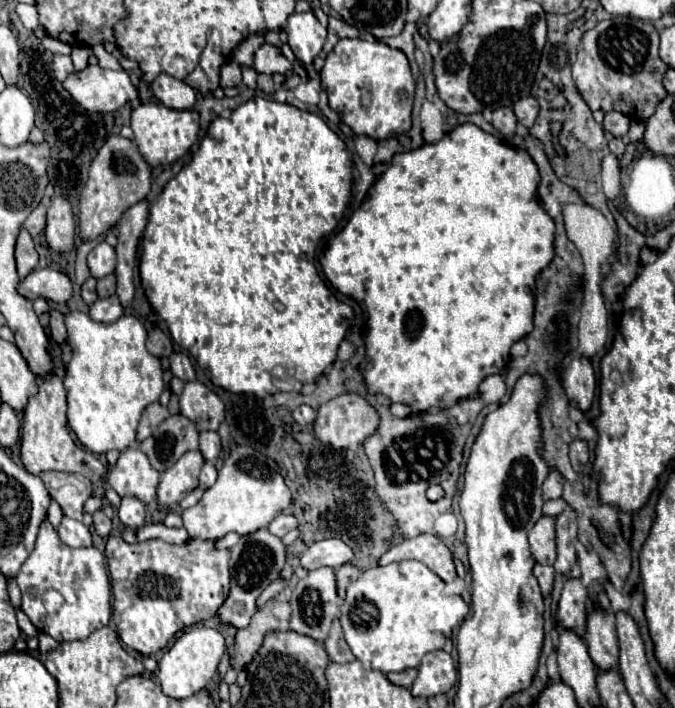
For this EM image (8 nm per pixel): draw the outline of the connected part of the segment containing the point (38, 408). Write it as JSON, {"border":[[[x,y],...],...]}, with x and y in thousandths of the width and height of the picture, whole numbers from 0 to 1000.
{"border":[[[79,527],[76,535],[58,538],[58,552],[49,558],[37,575],[34,583],[34,609],[31,609],[31,651],[37,662],[49,671],[58,671],[61,665],[96,665],[96,668],[120,668],[132,679],[147,679],[156,668],[150,651],[138,645],[123,631],[114,631],[108,626],[105,609],[99,603],[99,552],[93,547],[93,535]]]}

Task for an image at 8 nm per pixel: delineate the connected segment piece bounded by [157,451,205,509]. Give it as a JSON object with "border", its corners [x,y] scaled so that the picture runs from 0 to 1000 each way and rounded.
{"border":[[[277,637],[256,660],[250,660],[236,679],[233,708],[241,719],[259,716],[280,694],[292,688],[292,674],[298,660],[304,657],[304,645],[298,637]]]}

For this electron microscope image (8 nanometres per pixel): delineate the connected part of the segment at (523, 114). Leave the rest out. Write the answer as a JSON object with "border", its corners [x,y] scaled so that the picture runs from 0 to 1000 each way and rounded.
{"border":[[[778,137],[778,140],[769,140],[769,145],[763,145],[766,171],[778,179],[787,179],[793,174],[796,160],[799,160],[799,145],[793,137]]]}

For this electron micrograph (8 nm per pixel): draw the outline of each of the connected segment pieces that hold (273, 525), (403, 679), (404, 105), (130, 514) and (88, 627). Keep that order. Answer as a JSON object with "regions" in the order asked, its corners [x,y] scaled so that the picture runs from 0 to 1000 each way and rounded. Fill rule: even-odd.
{"regions":[[[[413,725],[401,739],[399,739],[399,750],[404,756],[422,756],[428,753],[431,747],[437,747],[443,742],[440,730],[437,727],[428,727],[428,725]]],[[[600,945],[600,948],[591,948],[591,951],[573,951],[573,959],[585,968],[594,968],[594,970],[609,970],[612,962],[618,956],[618,945]]],[[[505,55],[481,83],[476,120],[487,134],[490,154],[502,157],[505,171],[511,171],[529,191],[564,199],[609,182],[615,114],[606,86],[591,69],[564,58],[547,61],[538,55]]],[[[182,702],[173,727],[185,744],[203,747],[215,739],[215,710],[206,708],[203,702]]],[[[61,736],[58,756],[52,773],[40,792],[31,798],[25,809],[25,823],[31,832],[31,860],[46,874],[49,883],[61,894],[76,897],[81,905],[114,905],[129,903],[135,891],[156,886],[164,871],[164,826],[156,804],[156,787],[141,773],[129,775],[105,775],[93,770],[84,758],[84,750],[70,736]],[[73,832],[87,835],[96,843],[96,855],[81,866],[73,869],[61,849],[61,840]]]]}

